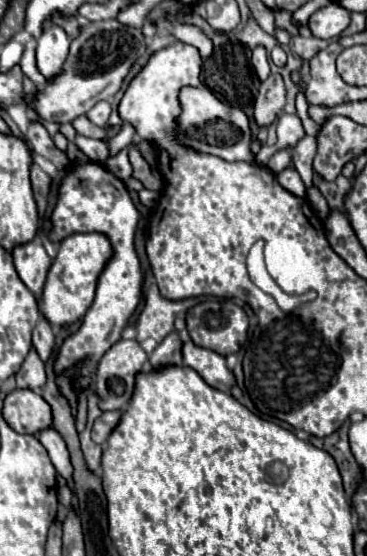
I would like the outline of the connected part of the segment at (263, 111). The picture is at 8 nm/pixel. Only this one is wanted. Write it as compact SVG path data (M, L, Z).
M270 75L262 85L254 103L254 117L258 125L270 125L286 105L286 85L282 75Z

